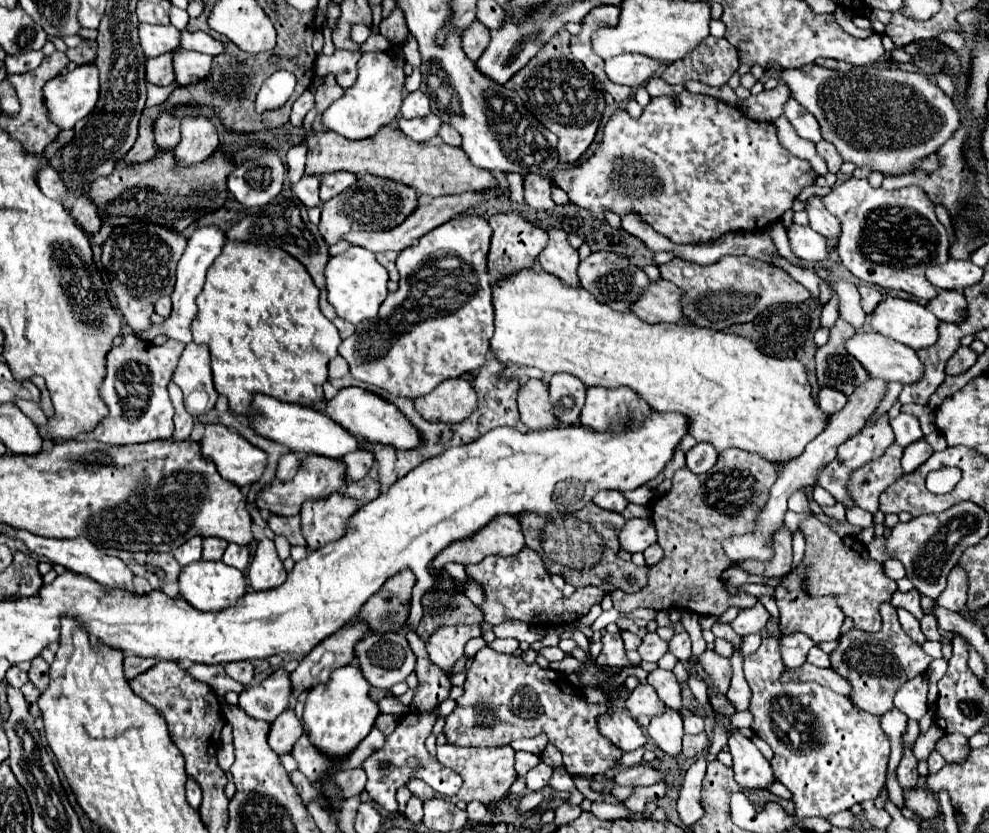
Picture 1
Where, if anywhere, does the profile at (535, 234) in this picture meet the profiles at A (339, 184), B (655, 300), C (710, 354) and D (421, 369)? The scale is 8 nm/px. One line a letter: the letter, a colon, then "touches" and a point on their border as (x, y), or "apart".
A: apart
B: apart
C: touches (514, 272)
D: touches (488, 250)

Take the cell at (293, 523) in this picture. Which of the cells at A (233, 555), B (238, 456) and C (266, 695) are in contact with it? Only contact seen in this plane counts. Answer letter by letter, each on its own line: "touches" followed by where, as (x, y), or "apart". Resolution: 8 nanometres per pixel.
A: apart
B: apart
C: apart

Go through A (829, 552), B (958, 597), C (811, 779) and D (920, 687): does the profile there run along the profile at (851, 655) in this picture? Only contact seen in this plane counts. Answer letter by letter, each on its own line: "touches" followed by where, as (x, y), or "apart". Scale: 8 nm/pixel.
A: touches (881, 621)
B: apart
C: touches (862, 709)
D: touches (902, 684)

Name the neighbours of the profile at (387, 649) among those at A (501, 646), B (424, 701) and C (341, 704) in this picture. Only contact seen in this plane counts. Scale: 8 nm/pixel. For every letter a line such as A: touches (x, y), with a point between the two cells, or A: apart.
A: apart
B: touches (411, 649)
C: touches (363, 674)

